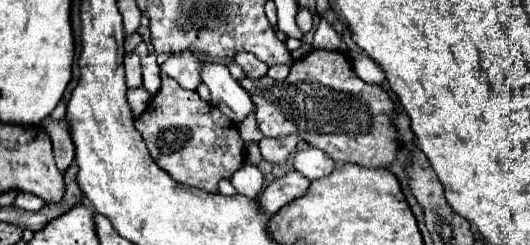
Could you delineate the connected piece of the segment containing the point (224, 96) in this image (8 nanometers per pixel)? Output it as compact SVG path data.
M204 63L202 79L212 93L212 105L220 109L232 123L240 125L254 111L250 95L230 75L228 67L220 63Z

